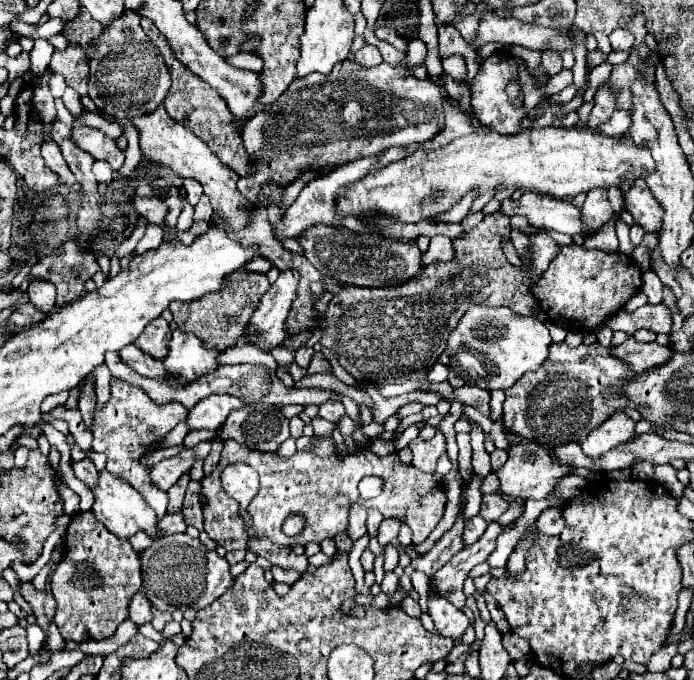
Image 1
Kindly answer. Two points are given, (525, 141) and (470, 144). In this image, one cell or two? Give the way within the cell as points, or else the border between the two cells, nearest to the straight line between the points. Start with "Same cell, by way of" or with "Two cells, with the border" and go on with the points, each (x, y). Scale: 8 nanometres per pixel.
Same cell, by way of (498, 154)

